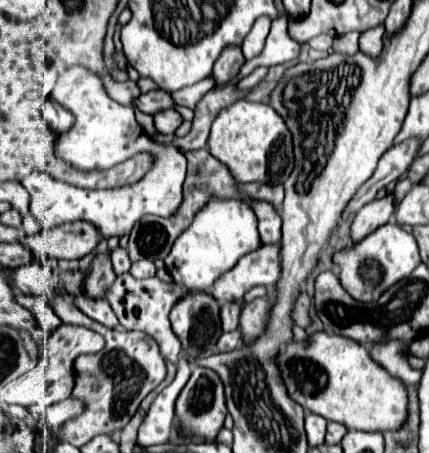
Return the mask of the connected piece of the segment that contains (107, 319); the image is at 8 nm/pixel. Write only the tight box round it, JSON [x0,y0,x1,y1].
[74,294,120,328]

